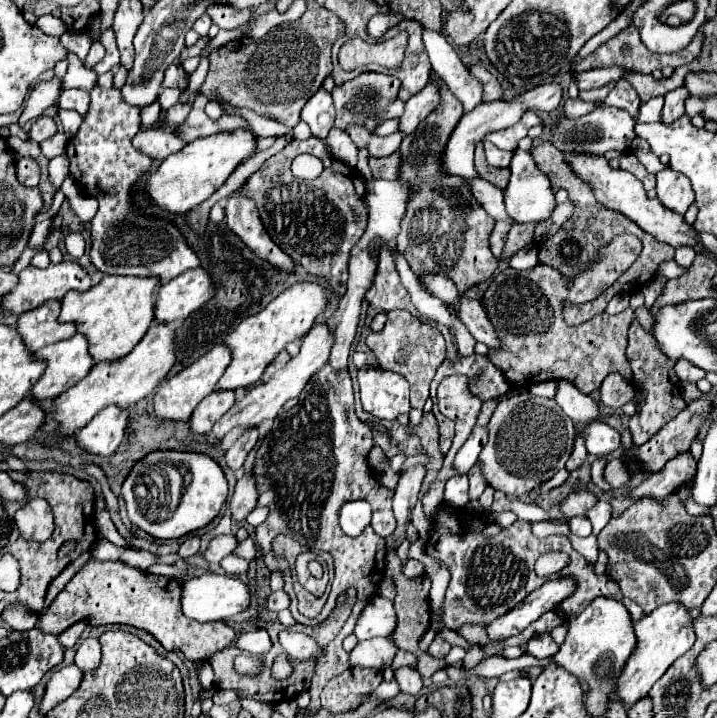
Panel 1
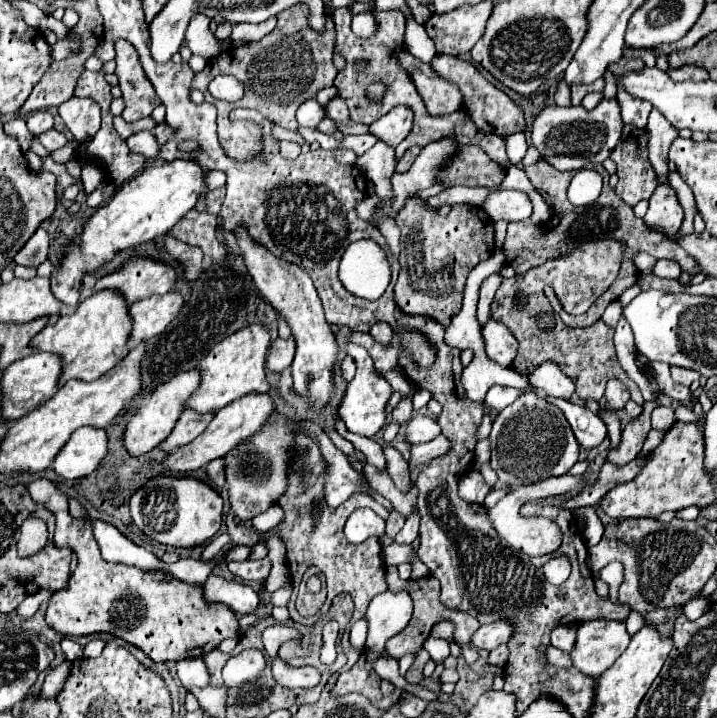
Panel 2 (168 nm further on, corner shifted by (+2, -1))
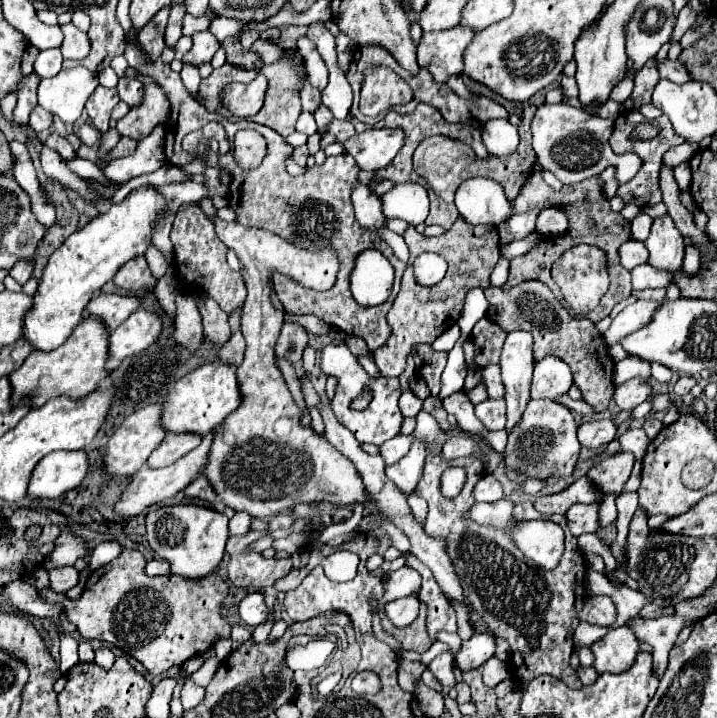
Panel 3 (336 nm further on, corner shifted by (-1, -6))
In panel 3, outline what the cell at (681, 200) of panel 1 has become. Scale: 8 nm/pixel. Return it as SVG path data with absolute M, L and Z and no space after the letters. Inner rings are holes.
M669 215L657 217L651 227L651 235L645 241L649 249L649 265L671 275L677 275L683 267L685 245L679 229Z

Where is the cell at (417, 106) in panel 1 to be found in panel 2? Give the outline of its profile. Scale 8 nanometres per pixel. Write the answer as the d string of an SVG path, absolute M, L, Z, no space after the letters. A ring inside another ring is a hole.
M396 106L386 116L370 124L370 132L378 136L378 140L388 142L390 146L398 146L412 130L414 112L406 110L406 106Z

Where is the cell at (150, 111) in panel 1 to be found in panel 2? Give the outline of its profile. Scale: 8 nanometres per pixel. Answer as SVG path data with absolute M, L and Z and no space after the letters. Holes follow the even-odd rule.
M118 40L114 42L116 48L116 76L120 80L122 98L126 102L126 108L122 112L122 118L126 122L136 122L140 118L146 118L152 114L152 110L160 104L160 98L154 94L154 88L150 80L146 78L138 52L130 46L130 42Z

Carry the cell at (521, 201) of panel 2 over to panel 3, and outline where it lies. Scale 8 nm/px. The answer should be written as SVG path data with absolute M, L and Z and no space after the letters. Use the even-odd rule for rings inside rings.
M471 177L459 185L455 193L459 215L471 225L499 225L511 215L511 203L501 185L487 177Z

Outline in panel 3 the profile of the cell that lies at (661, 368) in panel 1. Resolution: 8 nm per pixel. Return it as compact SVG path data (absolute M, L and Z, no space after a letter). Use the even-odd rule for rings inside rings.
M617 453L613 457L607 457L593 465L587 471L587 479L593 481L593 487L599 491L599 501L603 501L607 495L621 495L631 469L633 469L633 453Z

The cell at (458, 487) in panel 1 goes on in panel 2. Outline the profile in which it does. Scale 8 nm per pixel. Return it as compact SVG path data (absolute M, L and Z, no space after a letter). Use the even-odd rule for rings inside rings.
M480 472L464 474L464 476L458 480L458 496L460 496L464 502L482 504L488 492L490 492L490 488L488 488L488 484L484 482L484 478L482 478Z

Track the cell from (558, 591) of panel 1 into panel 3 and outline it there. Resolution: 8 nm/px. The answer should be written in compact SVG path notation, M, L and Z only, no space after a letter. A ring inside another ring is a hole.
M475 633L469 641L463 641L461 649L455 653L455 667L463 673L481 667L495 651L495 639L487 633Z

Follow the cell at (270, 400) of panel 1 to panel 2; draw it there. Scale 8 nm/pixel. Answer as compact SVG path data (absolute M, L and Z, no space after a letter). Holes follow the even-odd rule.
M250 392L234 402L230 402L230 406L222 408L216 412L214 420L208 424L208 428L190 444L180 446L178 450L170 452L166 458L166 468L172 474L186 474L192 470L198 470L200 466L206 466L210 460L226 456L234 446L238 446L240 442L244 442L246 438L258 434L258 430L262 430L262 426L268 422L270 414L274 412L276 404L274 398L270 394L258 394L258 392Z

